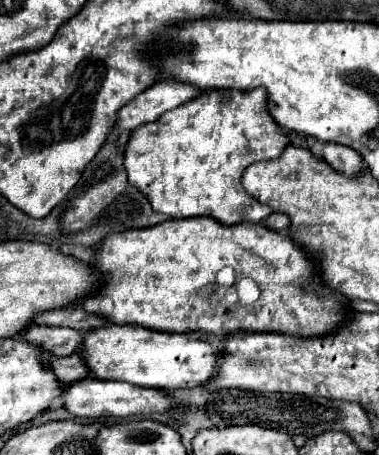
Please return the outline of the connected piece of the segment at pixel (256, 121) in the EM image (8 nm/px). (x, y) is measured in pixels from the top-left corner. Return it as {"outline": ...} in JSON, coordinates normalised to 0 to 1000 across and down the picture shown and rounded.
{"outline":[[[691,191],[665,200],[559,196],[528,204],[522,213],[512,213],[512,222],[496,222],[470,240],[438,244],[412,266],[369,275],[343,292],[343,305],[327,323],[327,371],[338,380],[343,407],[385,424],[412,468],[443,473],[454,481],[544,473],[586,486],[591,495],[623,495],[649,486],[686,490],[686,481],[707,477],[718,459],[660,433],[639,415],[633,389],[654,363],[675,354],[728,349],[744,336],[744,327],[760,319],[760,305],[744,297],[739,279],[712,257],[702,226],[707,226],[707,209]]]}

